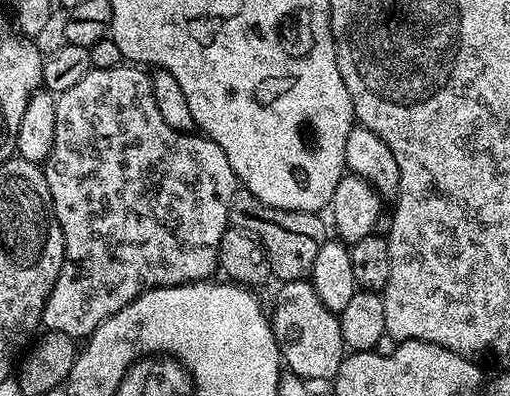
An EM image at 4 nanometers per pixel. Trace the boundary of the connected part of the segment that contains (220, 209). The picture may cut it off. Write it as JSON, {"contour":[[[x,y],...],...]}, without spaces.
{"contour":[[[124,63],[104,69],[91,68],[73,87],[58,94],[55,98],[53,147],[46,161],[42,162],[41,168],[45,175],[45,183],[49,187],[57,223],[63,232],[63,266],[61,275],[57,275],[57,283],[53,283],[53,291],[43,308],[41,325],[44,330],[61,331],[74,338],[88,338],[102,321],[117,315],[121,307],[140,297],[146,289],[156,289],[166,285],[188,285],[194,281],[206,281],[216,276],[219,269],[221,239],[229,228],[231,201],[237,192],[235,172],[233,167],[229,167],[229,159],[225,159],[225,151],[221,151],[217,143],[213,143],[205,135],[177,131],[169,127],[165,119],[161,119],[161,111],[157,111],[157,99],[153,99],[151,73],[146,68],[134,63]]]}

